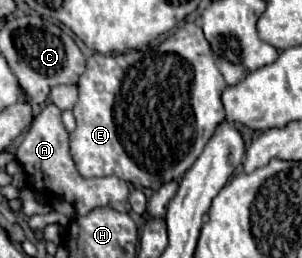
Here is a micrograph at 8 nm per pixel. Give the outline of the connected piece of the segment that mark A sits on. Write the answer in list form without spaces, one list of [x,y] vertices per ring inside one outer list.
[[[48,102],[44,110],[32,120],[30,130],[22,138],[16,160],[22,164],[26,182],[34,192],[52,192],[54,196],[70,202],[76,208],[76,214],[88,214],[94,206],[110,206],[118,212],[130,212],[128,186],[118,176],[104,178],[82,178],[70,158],[70,140],[68,132],[62,126],[62,110]]]

